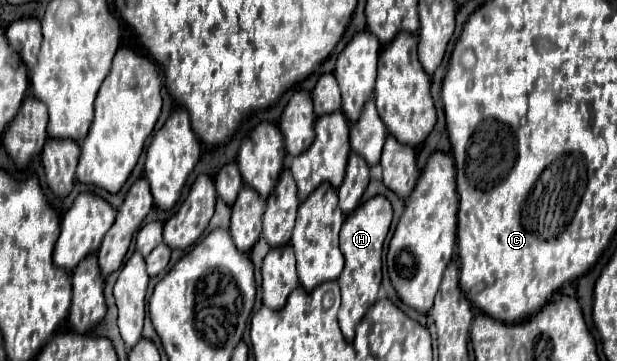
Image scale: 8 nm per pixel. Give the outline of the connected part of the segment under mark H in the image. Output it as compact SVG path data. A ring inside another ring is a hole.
M377 195L367 203L359 205L355 213L351 213L343 227L341 227L341 253L345 257L345 269L339 277L341 289L341 307L339 307L339 327L343 337L351 343L355 337L355 327L365 317L367 309L377 301L377 291L381 285L381 257L383 257L383 241L389 233L393 221L393 207L391 203Z

